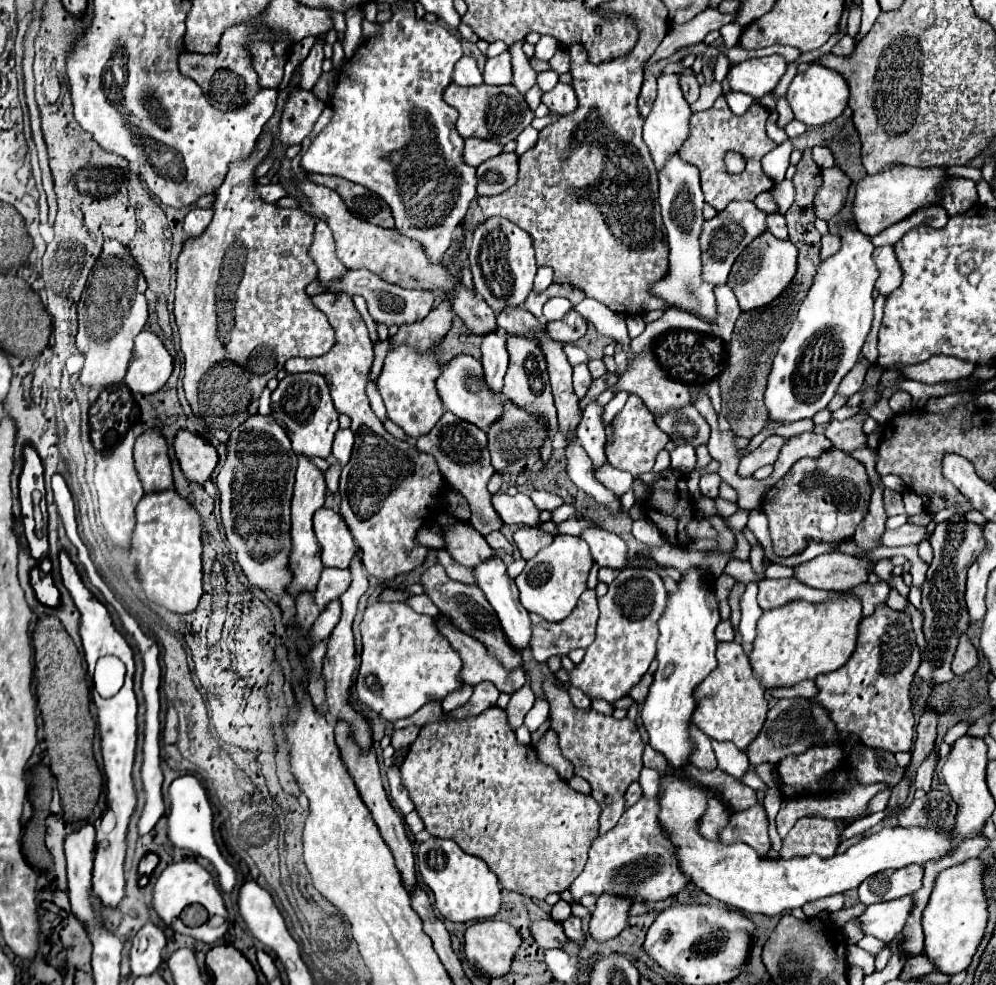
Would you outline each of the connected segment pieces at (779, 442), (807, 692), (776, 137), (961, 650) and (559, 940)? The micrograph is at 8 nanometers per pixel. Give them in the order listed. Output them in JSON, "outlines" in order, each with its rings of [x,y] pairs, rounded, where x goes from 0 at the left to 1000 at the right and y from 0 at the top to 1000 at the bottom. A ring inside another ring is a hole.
{"outlines":[[[[770,444],[758,458],[754,458],[754,460],[750,460],[746,466],[744,466],[744,470],[742,470],[742,476],[740,476],[740,482],[742,484],[754,484],[760,476],[764,476],[764,474],[768,474],[768,472],[776,472],[778,470],[778,466],[782,464],[782,458],[784,458],[784,454],[786,454],[786,450],[788,450],[790,446],[786,446],[786,444]]],[[[804,691],[800,695],[794,695],[794,699],[772,699],[774,708],[778,710],[786,710],[786,708],[806,708],[806,710],[814,710],[820,706],[820,697],[816,691]]],[[[779,112],[773,113],[773,117],[769,124],[769,133],[772,138],[780,147],[786,145],[791,141],[789,134],[780,128],[781,115]]],[[[965,647],[965,653],[961,655],[961,661],[957,665],[955,671],[955,679],[959,685],[967,685],[971,681],[975,681],[981,675],[981,659],[975,655],[973,647]]],[[[537,935],[533,939],[533,947],[543,963],[563,963],[569,957],[567,945],[559,935]]]]}

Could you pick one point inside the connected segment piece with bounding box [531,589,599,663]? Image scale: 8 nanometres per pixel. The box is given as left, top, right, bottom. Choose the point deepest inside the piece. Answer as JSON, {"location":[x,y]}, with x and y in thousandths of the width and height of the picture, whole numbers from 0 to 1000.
{"location":[580,640]}

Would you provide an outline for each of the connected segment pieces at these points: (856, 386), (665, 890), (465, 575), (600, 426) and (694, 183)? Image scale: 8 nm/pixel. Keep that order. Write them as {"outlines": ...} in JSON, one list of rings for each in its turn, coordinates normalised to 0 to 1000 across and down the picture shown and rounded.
{"outlines":[[[[864,366],[848,381],[848,385],[844,387],[840,399],[846,401],[846,403],[854,403],[856,399],[860,399],[866,391],[866,385],[868,385],[868,379],[870,379],[870,371],[866,371]]],[[[644,809],[636,819],[632,819],[621,836],[607,848],[601,848],[591,864],[591,874],[585,886],[575,894],[573,907],[581,915],[587,907],[603,909],[605,905],[615,909],[634,911],[636,915],[658,917],[682,907],[690,890],[684,888],[680,880],[678,860],[672,856],[670,848],[664,844],[660,834],[660,809]]],[[[441,557],[441,559],[439,559],[439,563],[441,563],[441,570],[443,570],[443,574],[445,574],[447,582],[449,582],[453,588],[463,590],[463,592],[467,592],[467,594],[477,594],[477,592],[479,592],[479,590],[477,590],[477,586],[475,586],[475,580],[473,580],[473,578],[469,578],[469,576],[459,574],[459,572],[451,565],[451,561],[449,561],[447,557]]],[[[593,407],[585,415],[585,423],[579,431],[579,444],[587,454],[589,462],[593,464],[595,472],[603,474],[605,470],[609,470],[609,464],[607,464],[609,442],[607,442],[607,429],[605,429],[605,411],[601,411],[599,407]]],[[[676,157],[670,168],[662,174],[662,206],[666,228],[670,232],[672,247],[672,275],[668,283],[652,289],[652,299],[664,304],[668,310],[694,318],[708,328],[718,328],[720,322],[720,306],[716,297],[716,289],[704,283],[704,251],[702,239],[706,230],[706,196],[702,188],[702,174],[696,168],[688,168],[682,157]]]]}

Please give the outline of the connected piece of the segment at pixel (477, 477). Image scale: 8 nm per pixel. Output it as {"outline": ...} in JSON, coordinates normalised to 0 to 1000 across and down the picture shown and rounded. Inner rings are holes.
{"outline":[[[449,417],[431,442],[419,446],[419,456],[435,462],[439,466],[439,472],[441,472],[445,484],[449,486],[449,490],[453,494],[457,494],[459,498],[463,498],[463,503],[469,507],[469,511],[473,515],[471,531],[475,533],[475,537],[479,537],[483,543],[491,543],[493,539],[499,539],[505,535],[503,525],[495,517],[493,503],[489,498],[489,488],[497,480],[497,476],[493,474],[487,438],[479,436],[473,429],[459,425],[455,419]]]}

